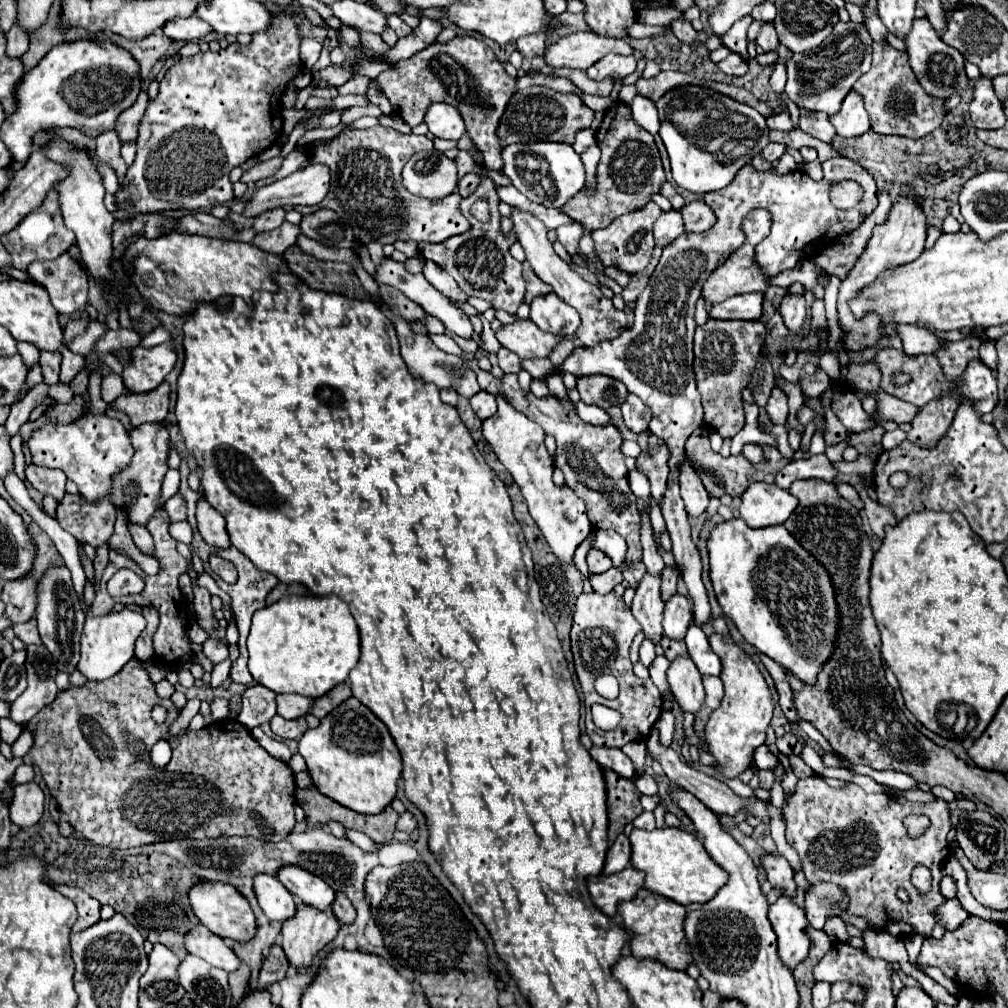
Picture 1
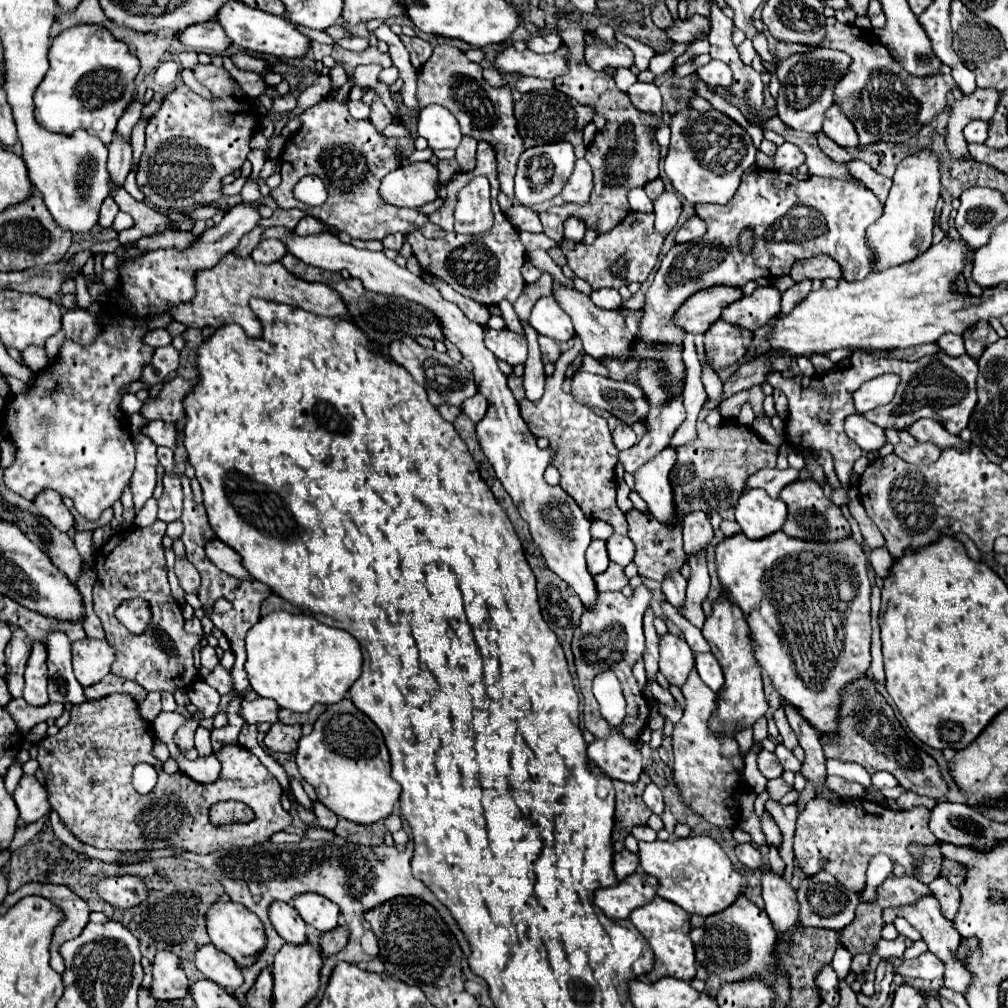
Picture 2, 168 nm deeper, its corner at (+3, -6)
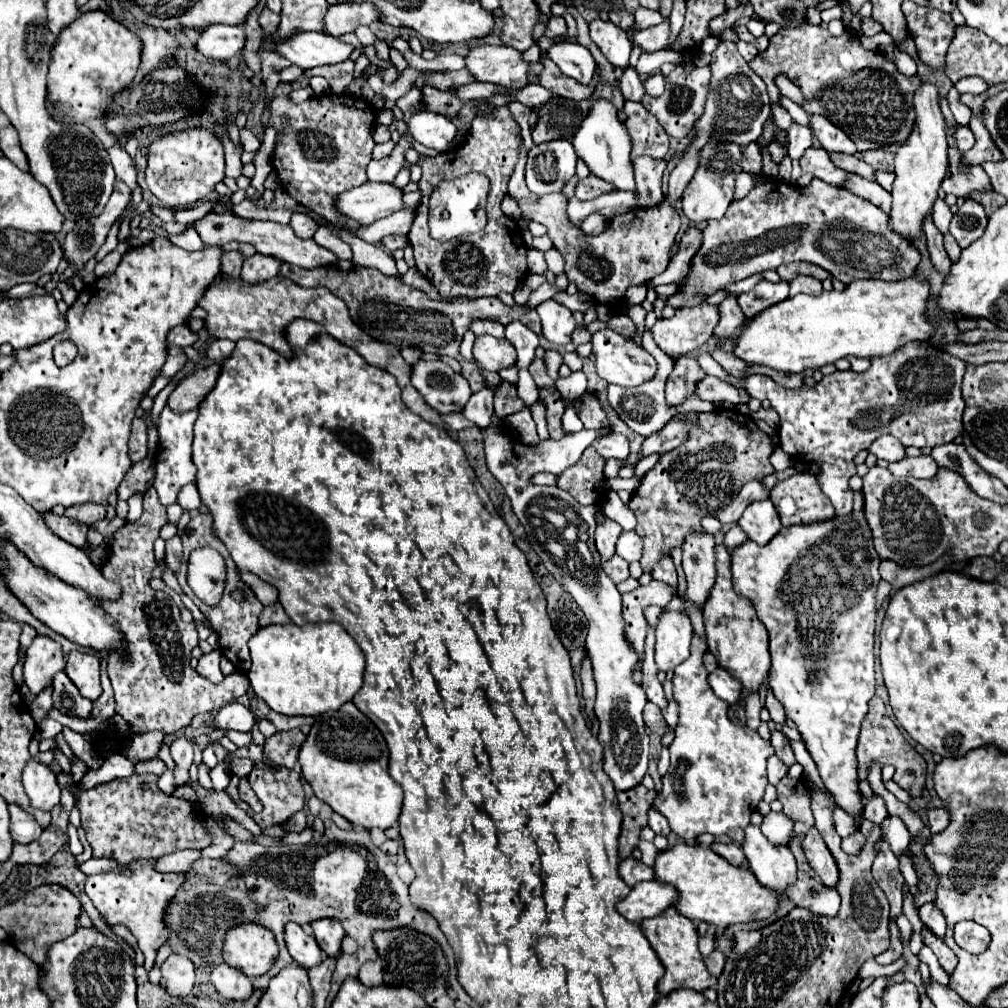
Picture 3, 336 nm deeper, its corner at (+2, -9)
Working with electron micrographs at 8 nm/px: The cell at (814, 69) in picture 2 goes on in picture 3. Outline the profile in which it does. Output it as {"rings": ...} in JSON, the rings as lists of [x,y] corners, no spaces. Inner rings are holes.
{"rings":[[[793,123],[789,129],[787,129],[787,137],[789,137],[789,145],[787,145],[787,151],[789,151],[789,157],[793,161],[801,159],[805,149],[809,149],[813,145],[813,139],[811,139],[811,131],[807,127],[801,127],[797,123]]]}

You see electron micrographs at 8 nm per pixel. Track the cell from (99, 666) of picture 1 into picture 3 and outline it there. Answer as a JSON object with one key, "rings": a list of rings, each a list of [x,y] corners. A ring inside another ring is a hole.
{"rings":[[[73,651],[67,655],[67,667],[65,667],[67,677],[73,681],[73,685],[81,691],[83,697],[95,701],[101,695],[101,681],[99,681],[99,659]]]}

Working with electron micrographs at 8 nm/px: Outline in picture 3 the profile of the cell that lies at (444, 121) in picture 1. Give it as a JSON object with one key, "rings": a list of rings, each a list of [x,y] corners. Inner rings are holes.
{"rings":[[[419,111],[407,121],[409,133],[413,139],[425,147],[431,147],[439,153],[449,149],[449,143],[455,137],[455,125],[445,115],[433,111]]]}

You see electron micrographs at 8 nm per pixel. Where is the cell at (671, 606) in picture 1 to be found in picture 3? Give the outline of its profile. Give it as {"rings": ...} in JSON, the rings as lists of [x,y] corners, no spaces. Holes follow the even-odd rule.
{"rings":[[[669,555],[661,557],[659,563],[653,567],[653,579],[657,581],[665,581],[667,585],[673,585],[677,587],[677,571],[675,571],[675,565],[673,565],[673,559]]]}

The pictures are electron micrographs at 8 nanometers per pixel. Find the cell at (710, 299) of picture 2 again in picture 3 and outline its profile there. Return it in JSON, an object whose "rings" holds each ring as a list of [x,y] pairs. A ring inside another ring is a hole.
{"rings":[[[701,303],[691,309],[677,309],[671,319],[659,317],[651,327],[651,335],[657,347],[677,359],[689,351],[699,349],[713,335],[713,329],[719,321],[719,309],[715,305]]]}

